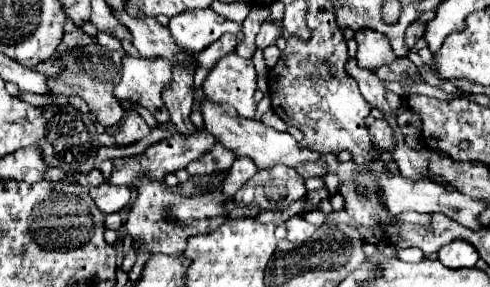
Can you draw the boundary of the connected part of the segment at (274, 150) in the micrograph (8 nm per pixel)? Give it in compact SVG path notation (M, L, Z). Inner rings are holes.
M204 99L204 103L202 103L202 117L204 117L204 127L208 127L208 131L212 131L216 135L216 139L220 139L220 143L226 149L234 151L238 157L248 155L250 159L254 159L254 163L258 165L258 169L268 169L268 167L274 167L276 163L282 163L282 165L288 165L288 167L296 167L296 165L300 165L304 161L324 159L328 163L328 173L336 171L338 177L340 177L340 181L350 181L360 171L360 167L354 165L352 161L338 163L336 155L320 155L320 153L314 153L310 149L298 147L298 143L296 143L296 139L292 135L280 133L280 131L276 131L272 127L266 127L262 121L244 119L244 117L236 115L234 107L218 105L218 103L212 103L212 101Z

